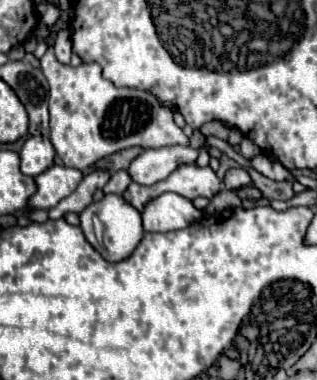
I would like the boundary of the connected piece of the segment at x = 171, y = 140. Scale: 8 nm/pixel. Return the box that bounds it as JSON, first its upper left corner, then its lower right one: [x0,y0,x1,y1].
[41,46,189,170]

